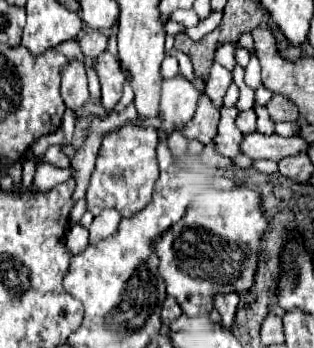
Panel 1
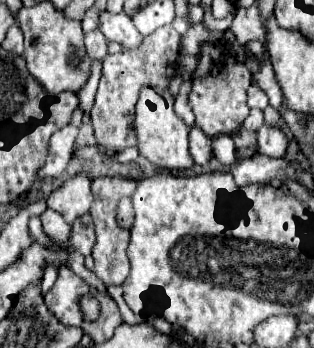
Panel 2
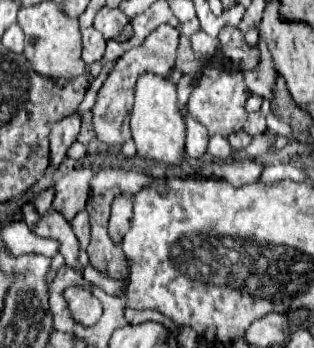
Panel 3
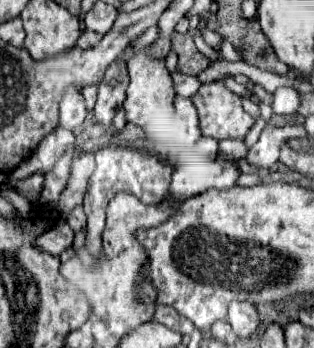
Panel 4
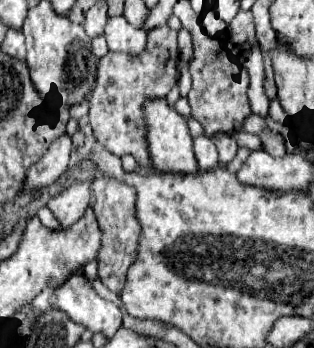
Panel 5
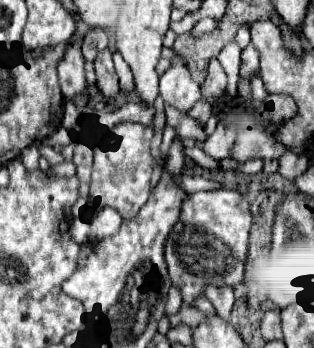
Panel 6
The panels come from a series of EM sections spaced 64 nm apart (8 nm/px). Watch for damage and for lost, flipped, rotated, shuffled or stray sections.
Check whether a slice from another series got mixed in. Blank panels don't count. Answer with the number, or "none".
none

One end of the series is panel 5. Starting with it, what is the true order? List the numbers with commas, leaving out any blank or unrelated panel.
5, 2, 3, 4, 1, 6

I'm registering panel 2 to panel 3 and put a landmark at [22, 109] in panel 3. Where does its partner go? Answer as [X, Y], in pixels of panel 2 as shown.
[22, 109]

